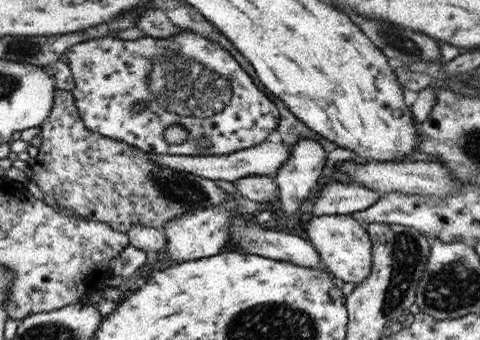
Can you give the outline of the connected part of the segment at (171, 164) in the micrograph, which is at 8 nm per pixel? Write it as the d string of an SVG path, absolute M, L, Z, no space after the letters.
M263 142L254 148L245 148L239 151L232 151L227 155L188 155L188 156L173 156L167 154L145 153L150 160L158 163L161 167L184 171L190 174L195 174L199 177L204 177L210 180L222 179L223 181L235 181L240 177L247 176L267 176L270 173L275 173L276 169L281 167L281 164L289 157L290 145L280 142Z

